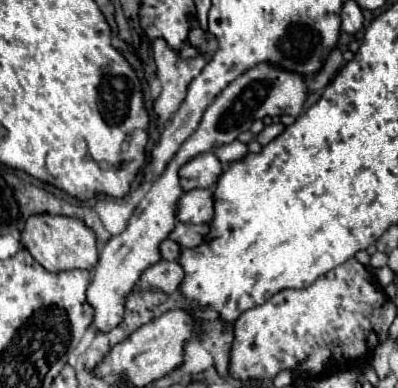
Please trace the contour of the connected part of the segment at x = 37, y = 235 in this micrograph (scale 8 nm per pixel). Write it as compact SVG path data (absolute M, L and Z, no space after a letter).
M38 213L30 215L24 231L20 233L20 243L26 247L32 257L48 271L68 271L68 269L94 269L98 263L98 251L96 251L96 235L90 227L86 227L76 217L66 215L48 215Z

